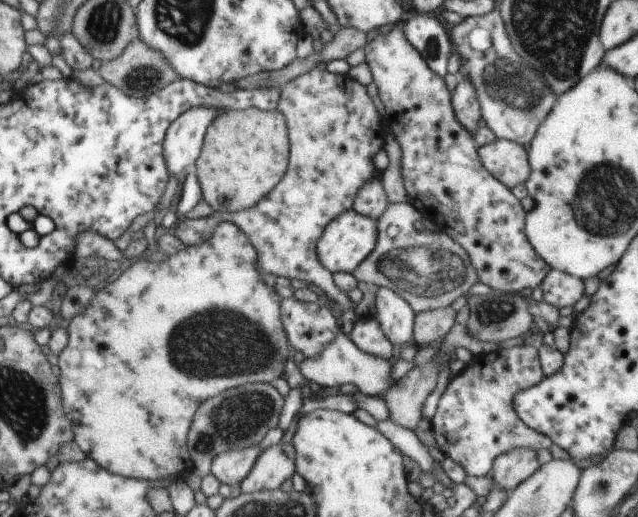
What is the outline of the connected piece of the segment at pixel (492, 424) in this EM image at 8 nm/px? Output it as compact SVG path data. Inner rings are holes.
M528 345L501 348L484 355L475 355L446 387L441 396L435 415L430 421L437 446L443 454L458 463L468 475L487 476L491 474L494 459L502 453L524 447L532 450L548 448L552 441L541 432L531 429L517 415L513 407L514 397L523 390L543 380L538 349Z

